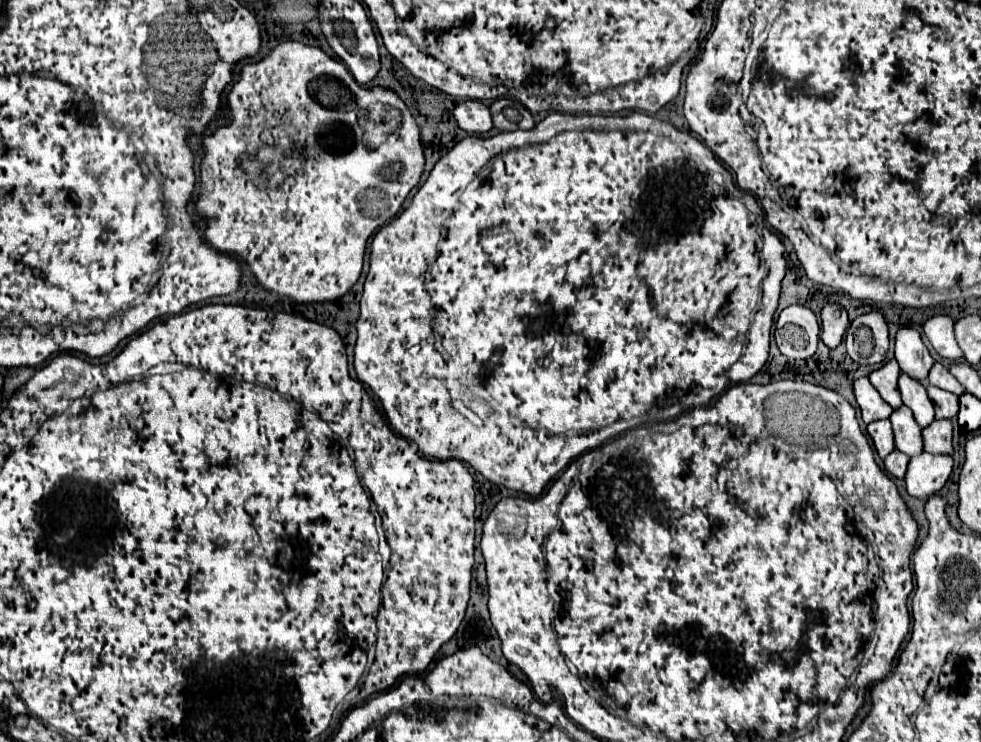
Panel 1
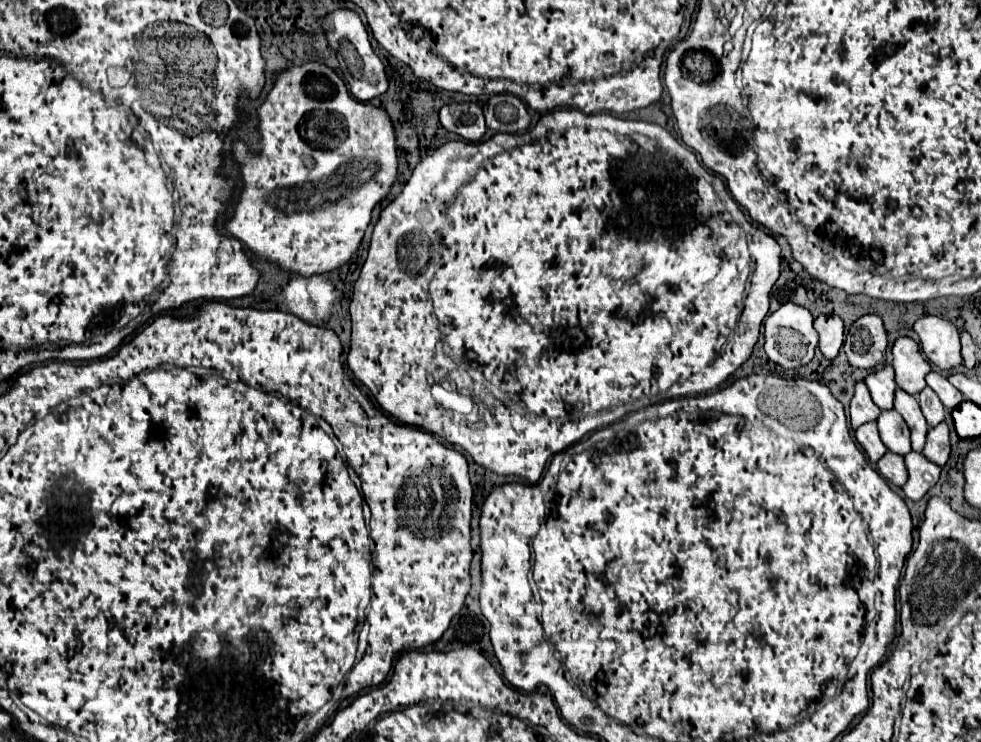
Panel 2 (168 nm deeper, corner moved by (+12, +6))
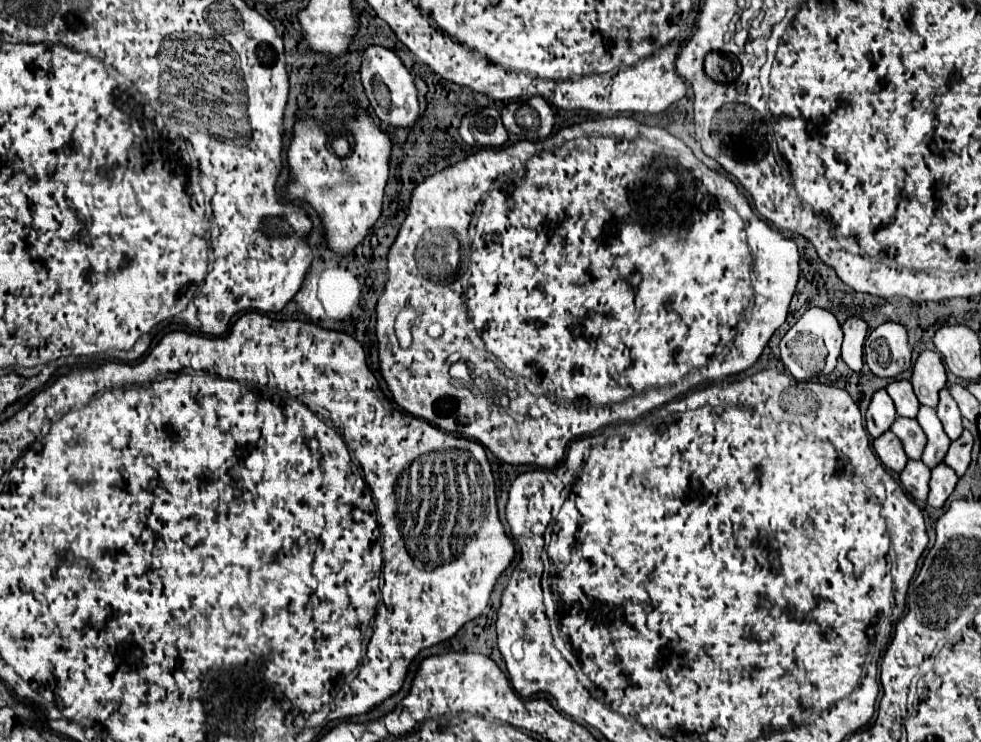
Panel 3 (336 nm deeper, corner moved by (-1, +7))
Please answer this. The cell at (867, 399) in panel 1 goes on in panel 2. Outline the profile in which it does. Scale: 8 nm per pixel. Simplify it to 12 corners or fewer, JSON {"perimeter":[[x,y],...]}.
{"perimeter":[[864,382],[854,384],[852,428],[876,420],[880,408]]}

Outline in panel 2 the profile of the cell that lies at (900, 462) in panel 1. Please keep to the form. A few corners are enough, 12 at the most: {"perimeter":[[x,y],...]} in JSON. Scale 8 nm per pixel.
{"perimeter":[[886,452],[876,462],[880,474],[902,486],[908,478],[904,458]]}

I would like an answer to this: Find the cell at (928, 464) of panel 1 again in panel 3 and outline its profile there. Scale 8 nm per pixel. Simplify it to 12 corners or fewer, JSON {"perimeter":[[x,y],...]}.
{"perimeter":[[947,465],[931,471],[927,503],[941,509],[957,485]]}

